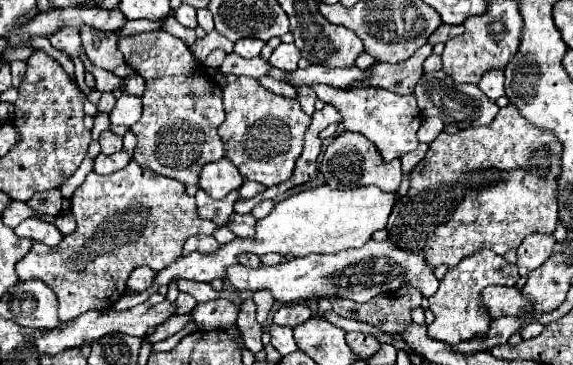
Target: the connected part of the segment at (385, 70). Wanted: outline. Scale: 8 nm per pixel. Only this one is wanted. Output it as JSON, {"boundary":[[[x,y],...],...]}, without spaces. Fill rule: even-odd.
{"boundary":[[[425,43],[423,47],[417,49],[413,57],[409,57],[403,63],[395,63],[395,65],[375,63],[371,67],[371,81],[367,81],[367,85],[355,85],[355,87],[383,87],[399,95],[409,95],[413,93],[417,81],[423,75],[423,61],[431,53],[433,53],[433,45]]]}

